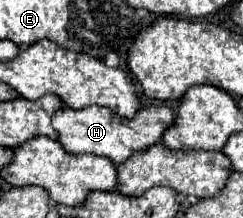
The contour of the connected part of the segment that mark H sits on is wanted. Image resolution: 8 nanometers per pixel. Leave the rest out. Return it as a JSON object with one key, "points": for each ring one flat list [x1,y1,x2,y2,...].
{"points":[[88,106,80,110,60,108,52,116,52,126,58,132,58,142,70,154,94,154,112,160,114,164,124,162,134,152,142,152,152,144,158,144,164,130,174,122,174,112,168,106,146,106,140,108,132,118,122,118,112,110,100,106]]}

